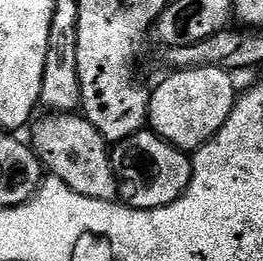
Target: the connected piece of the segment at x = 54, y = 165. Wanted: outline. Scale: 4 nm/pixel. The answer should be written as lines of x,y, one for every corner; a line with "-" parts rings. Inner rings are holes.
48,113
47,118
40,117
33,125
32,150
38,156
40,163
54,177
60,178
66,186
73,188
86,198
100,198
106,202
112,201
118,195
119,182
111,167
111,150
107,139
93,128
93,124
78,113
57,114

